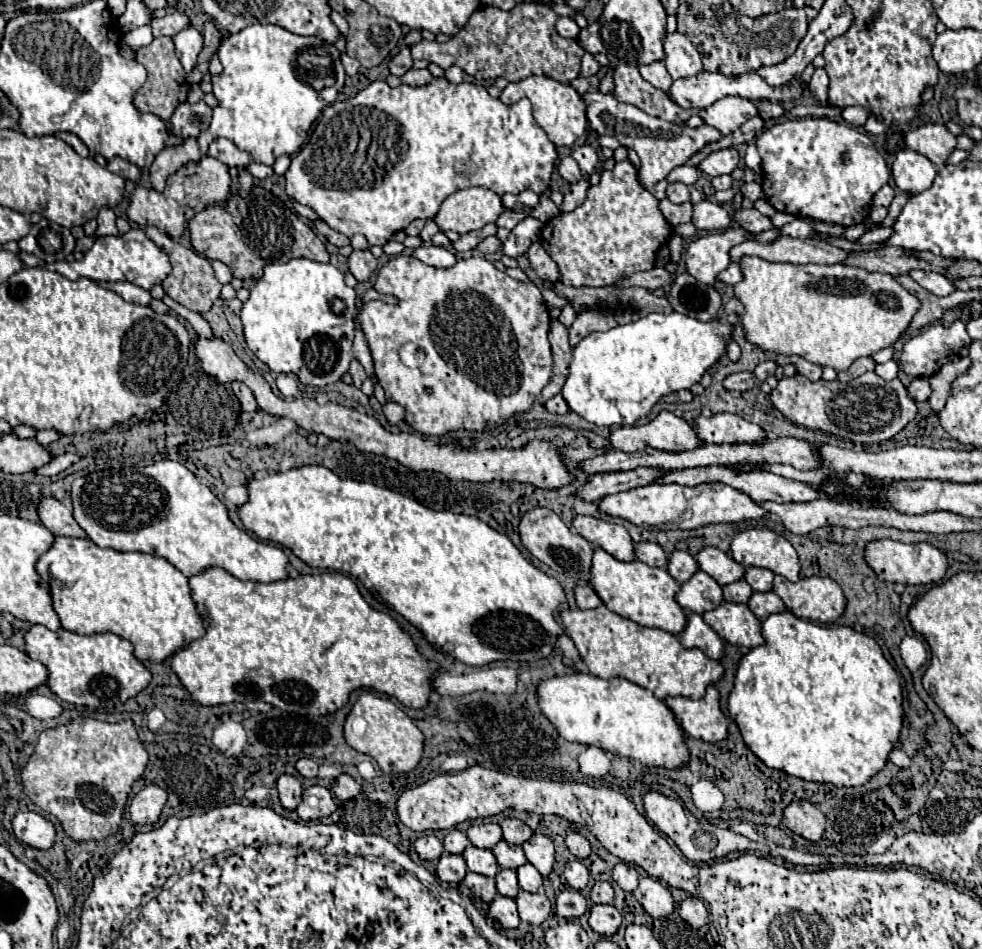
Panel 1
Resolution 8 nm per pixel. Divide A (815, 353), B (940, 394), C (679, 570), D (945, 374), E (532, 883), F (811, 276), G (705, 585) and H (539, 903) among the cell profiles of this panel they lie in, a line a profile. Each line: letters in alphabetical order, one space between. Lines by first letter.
A F
B D
C
E
G
H

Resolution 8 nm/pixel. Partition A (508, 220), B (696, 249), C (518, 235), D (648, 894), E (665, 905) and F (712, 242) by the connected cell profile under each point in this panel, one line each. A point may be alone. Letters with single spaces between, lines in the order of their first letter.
A
B F
C
D E

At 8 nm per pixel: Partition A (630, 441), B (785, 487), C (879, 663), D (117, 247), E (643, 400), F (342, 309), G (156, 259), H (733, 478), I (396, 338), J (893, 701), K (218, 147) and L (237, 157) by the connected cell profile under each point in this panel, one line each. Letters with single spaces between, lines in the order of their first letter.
A
B H
C J
D G
E
F
I
K L

